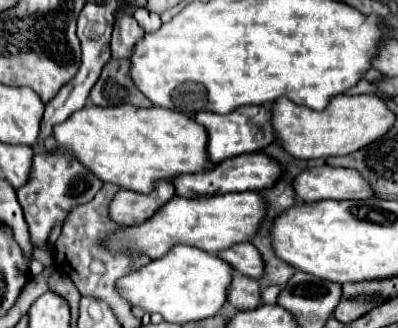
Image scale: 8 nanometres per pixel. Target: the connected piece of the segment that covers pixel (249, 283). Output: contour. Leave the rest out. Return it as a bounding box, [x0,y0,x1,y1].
[228,273,260,309]

